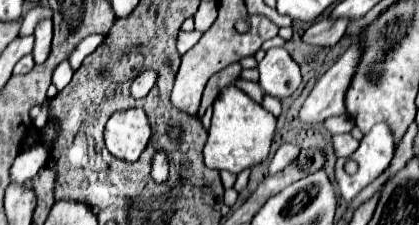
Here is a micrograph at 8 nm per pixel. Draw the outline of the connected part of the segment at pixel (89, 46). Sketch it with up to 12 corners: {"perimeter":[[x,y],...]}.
{"perimeter":[[90,35],[73,50],[71,69],[77,71],[89,53],[103,43],[105,36]]}

